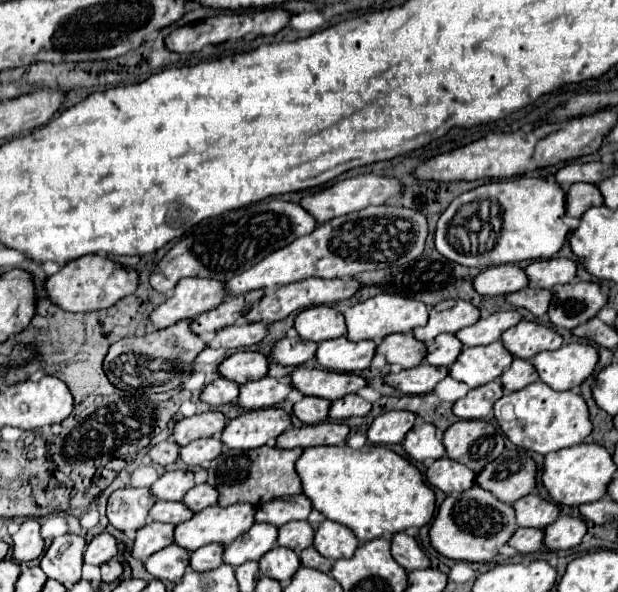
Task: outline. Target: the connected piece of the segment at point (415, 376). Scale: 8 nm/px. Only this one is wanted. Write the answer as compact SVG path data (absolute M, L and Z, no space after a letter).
M422 362L416 368L402 370L398 374L386 374L384 384L404 392L404 394L426 394L432 392L434 386L448 376L448 368L434 368Z

